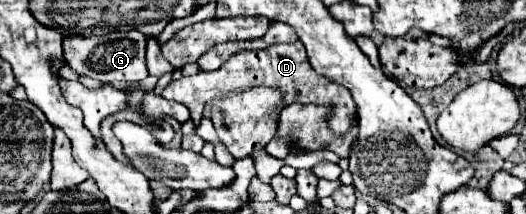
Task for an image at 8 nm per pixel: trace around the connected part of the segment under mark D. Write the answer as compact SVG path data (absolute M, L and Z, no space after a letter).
M301 41L295 43L275 43L259 51L239 51L229 61L223 63L223 67L207 73L197 73L191 77L181 77L181 79L171 79L165 89L161 91L161 97L173 99L173 101L183 101L187 109L191 111L191 119L195 125L199 125L203 107L209 99L213 97L223 97L231 93L241 93L251 87L271 87L279 89L283 97L283 105L293 105L293 103L315 103L315 105L331 105L331 117L327 117L327 125L331 125L333 133L347 133L351 129L357 109L351 93L327 77L319 75L311 63L307 61L307 53L303 49Z

